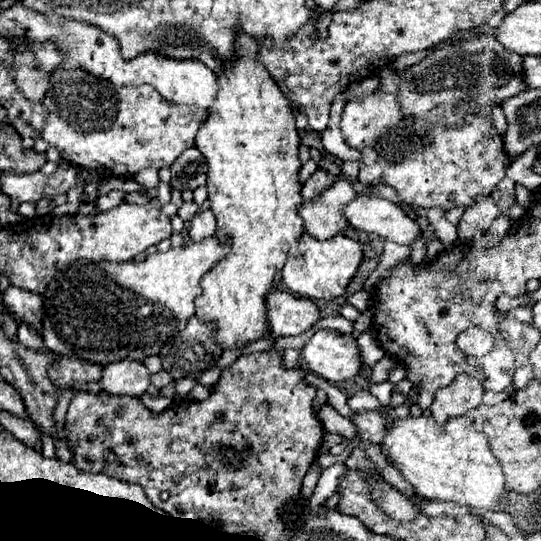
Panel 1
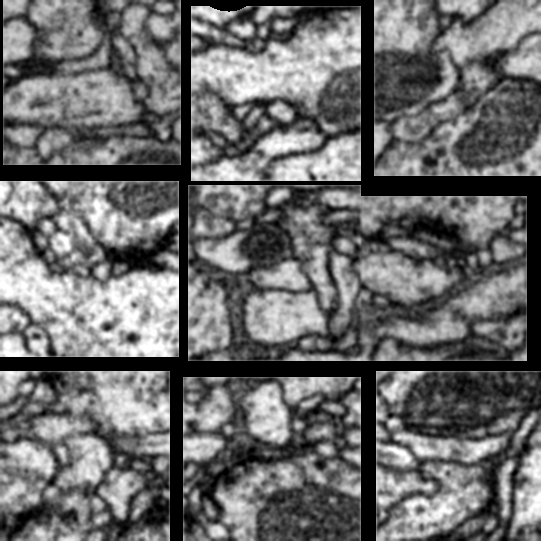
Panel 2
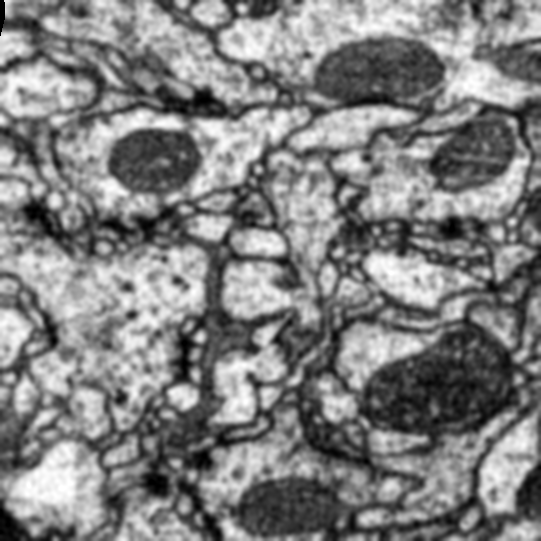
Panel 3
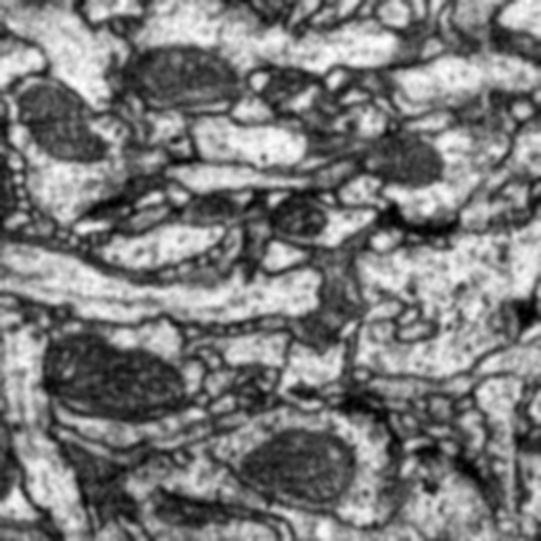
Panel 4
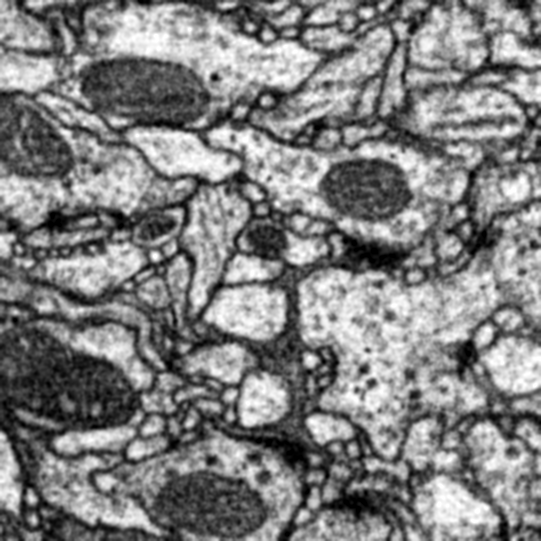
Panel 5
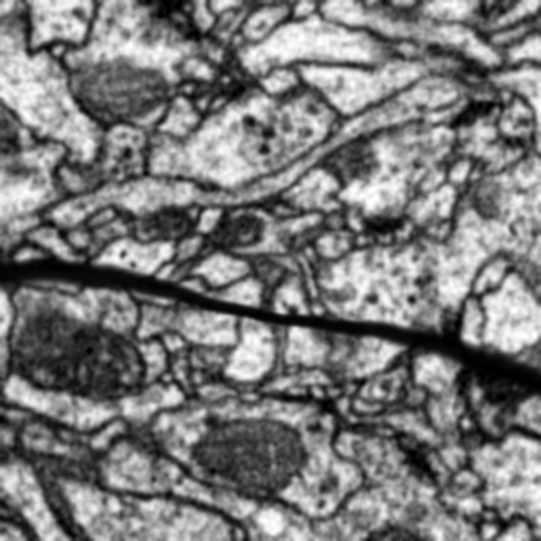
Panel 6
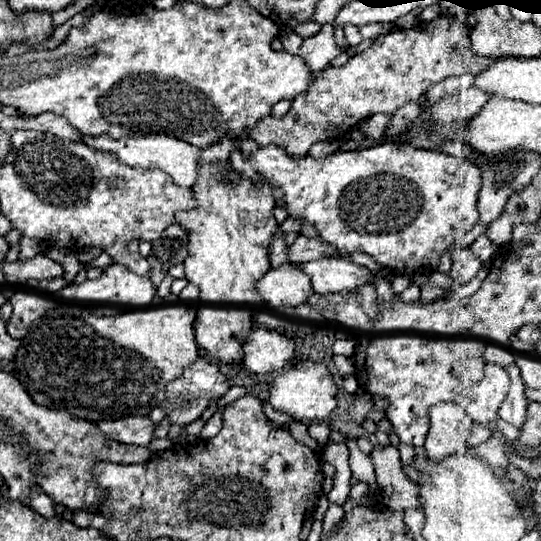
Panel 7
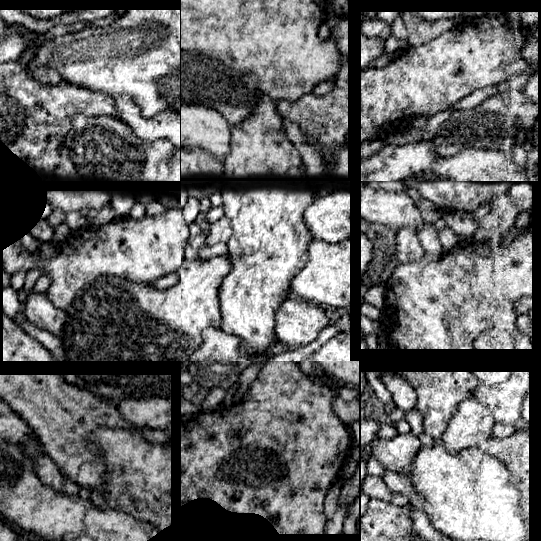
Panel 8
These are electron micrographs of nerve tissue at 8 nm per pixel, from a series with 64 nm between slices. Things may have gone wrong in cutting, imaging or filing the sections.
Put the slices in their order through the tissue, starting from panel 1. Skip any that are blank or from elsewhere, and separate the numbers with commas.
1, 8, 7, 3, 5, 2, 4, 6

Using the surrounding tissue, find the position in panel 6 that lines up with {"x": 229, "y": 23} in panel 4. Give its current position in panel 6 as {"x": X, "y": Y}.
{"x": 167, "y": 31}

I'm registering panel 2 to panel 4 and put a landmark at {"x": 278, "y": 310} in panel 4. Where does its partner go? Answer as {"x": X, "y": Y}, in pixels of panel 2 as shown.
{"x": 297, "y": 333}

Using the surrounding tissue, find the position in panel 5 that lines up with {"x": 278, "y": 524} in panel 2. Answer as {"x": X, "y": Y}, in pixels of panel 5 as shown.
{"x": 247, "y": 507}

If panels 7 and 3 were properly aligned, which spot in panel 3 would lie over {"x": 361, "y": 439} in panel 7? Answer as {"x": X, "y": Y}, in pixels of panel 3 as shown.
{"x": 177, "y": 422}

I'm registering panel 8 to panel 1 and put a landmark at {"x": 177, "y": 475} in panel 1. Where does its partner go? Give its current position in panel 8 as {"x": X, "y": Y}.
{"x": 201, "y": 487}

